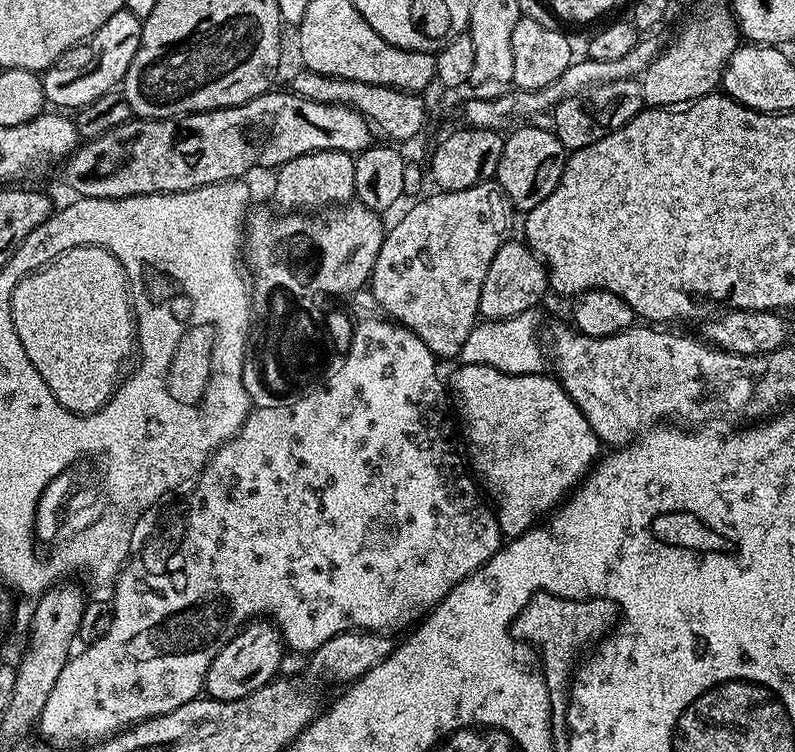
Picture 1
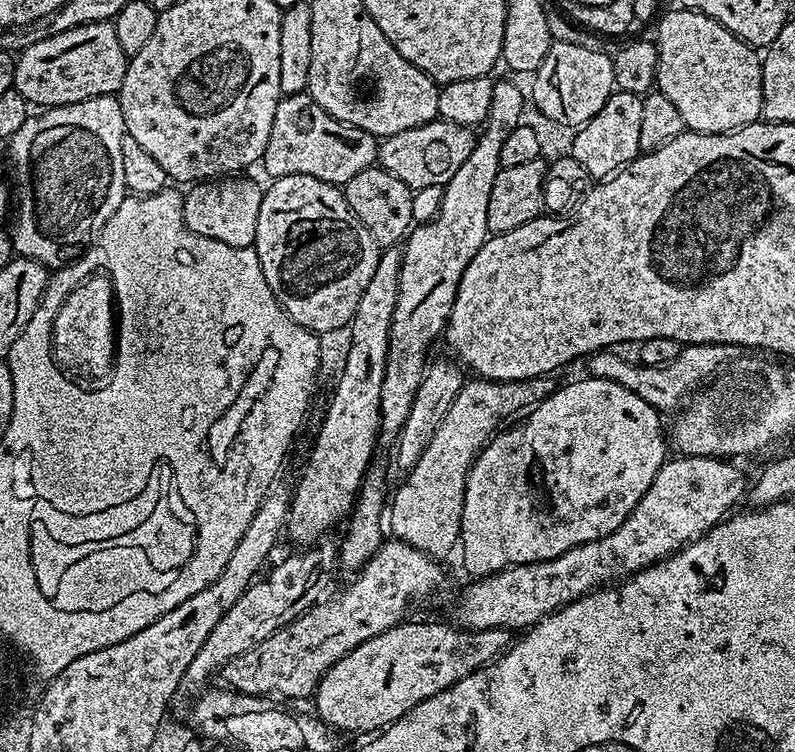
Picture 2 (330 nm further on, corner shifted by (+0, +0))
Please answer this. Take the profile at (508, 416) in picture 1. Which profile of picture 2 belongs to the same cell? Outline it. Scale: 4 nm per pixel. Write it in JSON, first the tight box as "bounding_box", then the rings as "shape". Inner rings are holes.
{"bounding_box":[459,376,669,577],"shape":[[[597,376],[583,379],[565,388],[557,387],[523,417],[524,429],[505,427],[497,431],[476,455],[468,471],[459,543],[464,548],[464,568],[469,577],[489,576],[515,564],[558,558],[574,546],[600,540],[618,530],[630,510],[638,506],[642,494],[650,490],[654,474],[669,455],[666,428],[660,425],[661,413],[618,382]]]}

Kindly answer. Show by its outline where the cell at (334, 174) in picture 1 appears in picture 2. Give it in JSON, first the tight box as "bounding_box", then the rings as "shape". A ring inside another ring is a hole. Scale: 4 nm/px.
{"bounding_box":[254,174,381,334],"shape":[[[310,174],[277,176],[271,183],[263,189],[254,243],[270,290],[284,308],[284,313],[298,326],[309,328],[317,334],[347,329],[352,323],[354,310],[358,310],[362,293],[370,283],[370,277],[374,270],[378,270],[381,245],[377,244],[370,230],[362,226],[354,210],[350,210],[343,191],[337,185],[310,178]]]}

